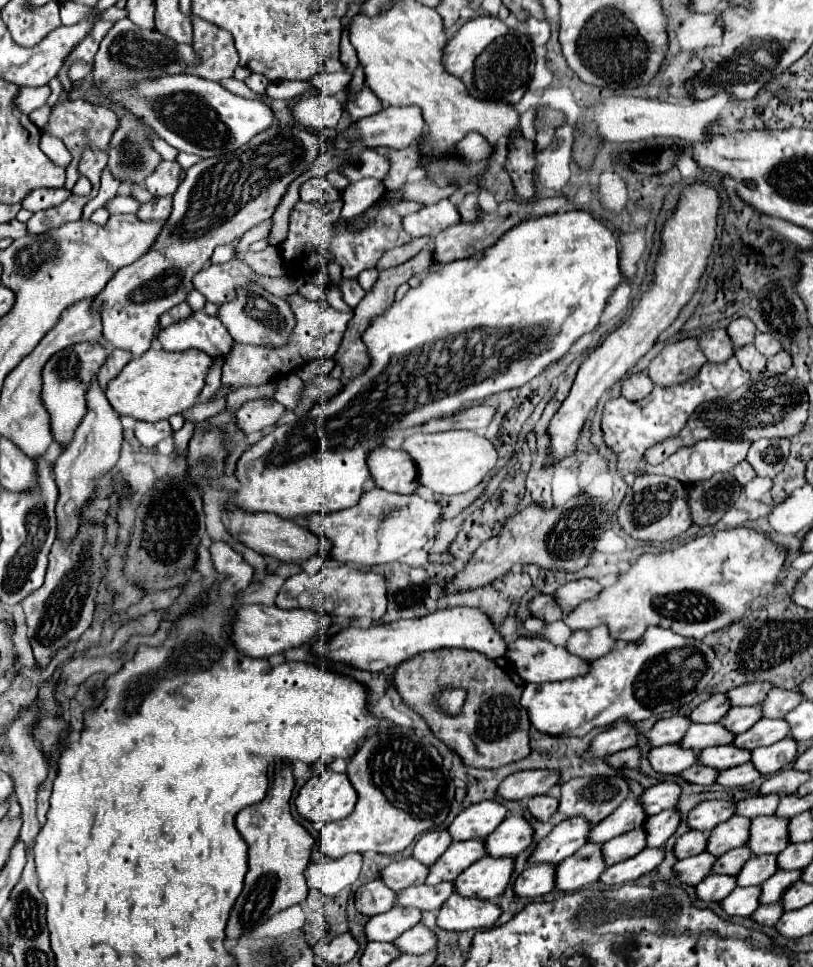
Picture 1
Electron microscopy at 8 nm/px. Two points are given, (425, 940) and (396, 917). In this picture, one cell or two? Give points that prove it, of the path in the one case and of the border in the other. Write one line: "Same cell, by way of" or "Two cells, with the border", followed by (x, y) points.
Two cells, with the border (393, 943), (399, 936), (403, 935), (403, 932), (409, 931), (409, 928), (414, 928), (417, 924), (421, 923)

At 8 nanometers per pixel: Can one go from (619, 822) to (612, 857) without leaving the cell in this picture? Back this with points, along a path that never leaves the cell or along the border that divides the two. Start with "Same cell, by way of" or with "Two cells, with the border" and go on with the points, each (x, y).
Two cells, with the border (602, 845), (613, 838), (617, 838), (617, 836), (621, 836), (625, 832), (642, 827)

